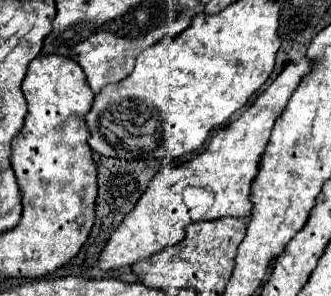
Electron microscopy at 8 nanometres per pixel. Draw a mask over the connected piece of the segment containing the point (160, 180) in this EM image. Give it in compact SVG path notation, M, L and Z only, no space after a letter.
M302 59L298 65L288 65L236 121L216 131L208 149L178 167L162 169L150 181L136 207L112 233L108 245L100 253L98 265L104 271L134 265L136 261L158 253L166 245L176 245L182 239L184 229L196 221L214 221L220 217L250 217L250 183L258 173L258 161L270 139L272 125L280 111L286 107L292 91L298 87L300 77L304 77L308 71L308 59Z

